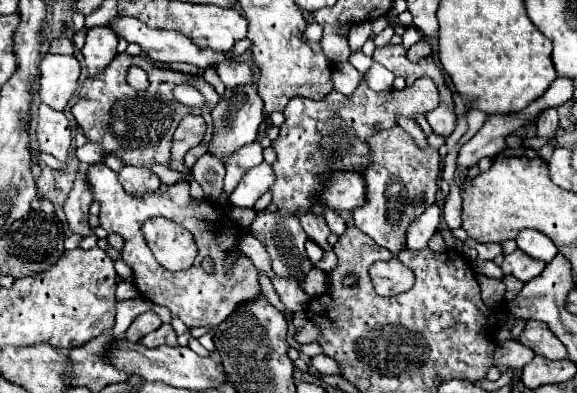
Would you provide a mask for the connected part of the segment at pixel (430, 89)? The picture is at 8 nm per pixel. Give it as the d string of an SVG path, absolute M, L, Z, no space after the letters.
M427 77L417 79L411 87L405 87L403 91L391 89L375 93L367 87L365 81L361 81L359 87L349 97L337 91L331 91L323 101L293 97L283 111L285 123L281 125L281 133L271 143L271 147L277 153L277 159L273 163L277 179L275 185L271 187L271 193L279 211L283 215L297 215L299 211L307 213L309 207L317 203L311 197L321 195L319 175L323 173L361 171L369 157L367 137L375 133L373 131L375 125L381 125L381 129L389 129L397 125L395 121L397 115L407 115L415 119L417 113L425 115L437 105L439 105L437 87Z

